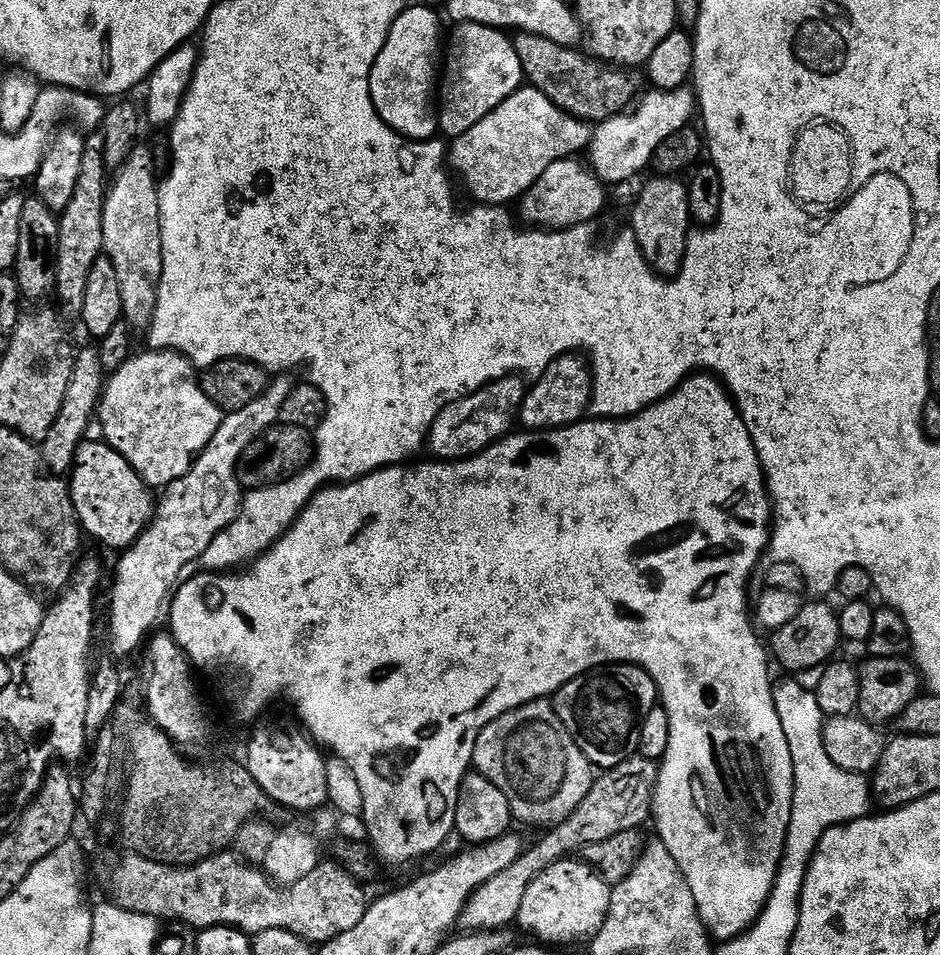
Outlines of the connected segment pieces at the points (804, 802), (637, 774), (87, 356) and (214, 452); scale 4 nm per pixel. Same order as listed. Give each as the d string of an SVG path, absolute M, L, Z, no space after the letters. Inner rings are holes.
M784 678L788 680L776 680L772 685L772 697L774 706L778 710L778 719L782 722L782 730L786 730L786 742L790 742L790 758L794 762L794 798L792 799L792 817L788 823L789 833L816 832L822 834L831 828L839 828L841 824L847 824L857 818L869 815L873 807L874 797L870 791L870 784L861 773L847 772L834 762L830 762L830 754L824 749L824 711L818 706L818 698L811 687L799 684L799 679Z
M633 754L627 760L623 760L618 767L609 768L603 774L597 775L592 781L590 794L586 794L586 798L582 798L582 802L574 810L574 814L570 814L570 818L566 818L551 830L545 831L541 835L544 837L533 848L532 845L525 847L524 852L518 858L518 862L514 862L514 866L494 874L494 878L490 878L490 882L478 886L478 890L474 890L474 894L462 910L458 921L459 927L465 933L499 932L512 926L508 924L515 925L518 921L518 910L522 910L522 897L526 894L530 882L534 882L534 878L538 878L538 874L542 874L547 868L557 864L559 860L566 860L583 853L584 848L591 846L593 842L603 842L605 838L614 838L614 834L622 834L626 830L643 829L645 827L643 824L647 820L649 823L652 816L652 799L656 793L656 779L659 773L660 769L657 761L648 760L639 754Z
M95 347L80 348L76 365L70 378L70 386L66 390L66 398L62 402L62 410L58 418L54 418L54 426L50 426L50 434L42 442L42 455L48 471L54 476L63 477L71 473L72 464L76 461L76 451L85 443L88 423L93 423L100 397L106 383L106 373L100 365L100 353Z
M280 374L269 383L268 389L250 406L242 406L242 410L229 412L221 419L214 438L204 447L204 451L197 456L192 468L182 478L163 489L161 498L155 505L152 521L148 529L132 543L130 548L123 549L120 561L116 564L116 581L112 584L112 605L108 608L108 640L112 643L112 652L116 656L128 656L136 647L143 645L149 639L152 627L160 616L160 611L165 611L166 601L170 593L177 587L182 568L194 562L214 542L214 538L230 522L234 522L240 513L242 489L236 477L236 463L242 458L246 449L257 440L268 428L277 427L282 410L282 402L290 398L290 390L294 386L293 377Z

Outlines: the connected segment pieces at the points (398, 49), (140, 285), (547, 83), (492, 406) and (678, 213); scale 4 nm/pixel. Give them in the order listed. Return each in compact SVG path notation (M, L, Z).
M405 7L394 22L370 74L370 94L376 113L405 140L430 140L438 132L434 97L442 68L440 20L428 8Z
M136 146L129 157L115 169L106 188L102 214L103 255L118 274L118 291L122 293L123 319L133 329L147 329L156 309L156 291L162 272L162 230L160 229L160 189L152 174L152 152Z
M529 32L519 33L512 40L512 45L522 62L525 81L546 94L554 106L579 120L599 122L618 116L641 95L642 76L639 71L617 70L611 64L589 58L583 51L564 48Z
M510 375L502 380L490 382L484 388L446 405L436 415L436 421L428 432L427 451L432 451L436 455L433 457L440 462L465 460L486 451L491 444L497 444L513 431L512 423L517 423L525 391L525 381Z
M653 175L644 184L636 205L632 208L630 231L657 276L671 278L680 273L684 255L688 249L688 234L694 221L690 214L688 186L683 179Z

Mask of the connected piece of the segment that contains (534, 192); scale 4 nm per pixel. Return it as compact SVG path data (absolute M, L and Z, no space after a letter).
M569 158L567 160L559 160L554 162L554 166L546 169L546 174L542 174L542 178L538 178L538 182L534 182L534 186L530 186L530 190L524 193L518 201L520 207L519 219L525 225L533 228L543 228L545 230L563 230L573 228L579 224L593 223L604 212L604 207L608 204L608 192L604 181L596 177L596 173L592 171L587 163L579 164L579 159Z

